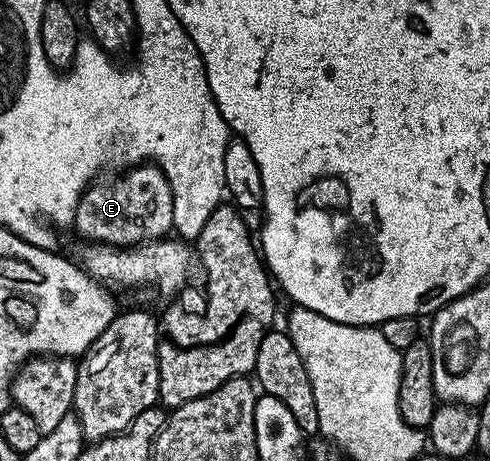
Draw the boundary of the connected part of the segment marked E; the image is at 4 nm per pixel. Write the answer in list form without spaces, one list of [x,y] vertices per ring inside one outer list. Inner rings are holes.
[[[134,165],[123,170],[119,175],[122,176],[112,180],[111,183],[91,182],[74,210],[73,230],[78,230],[83,235],[83,240],[107,243],[113,247],[133,247],[135,243],[148,243],[152,239],[167,238],[174,231],[172,221],[174,198],[166,180],[166,174],[153,165]]]

